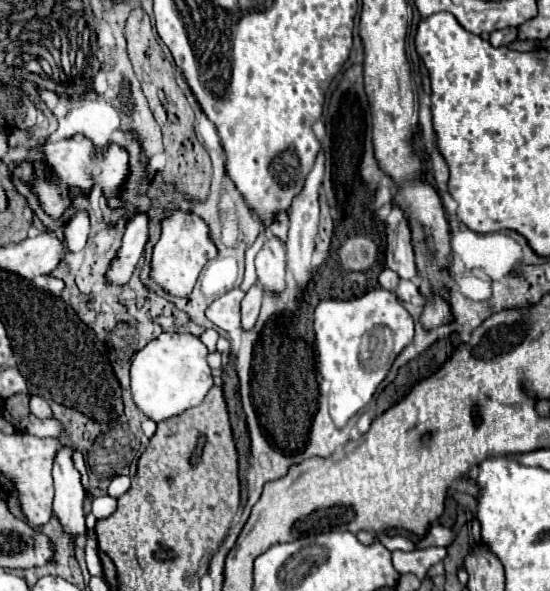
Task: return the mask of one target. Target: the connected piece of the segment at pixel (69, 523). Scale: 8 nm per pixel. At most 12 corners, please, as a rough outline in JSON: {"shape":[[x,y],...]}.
{"shape":[[74,449],[54,457],[54,515],[64,531],[86,533],[84,487]]}

